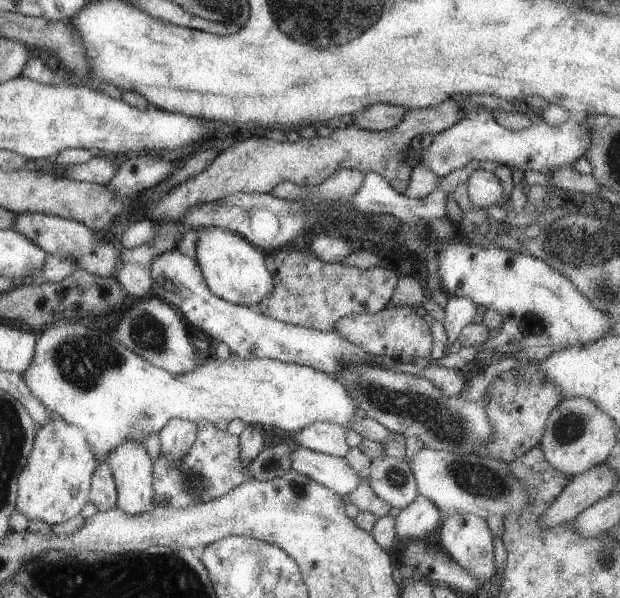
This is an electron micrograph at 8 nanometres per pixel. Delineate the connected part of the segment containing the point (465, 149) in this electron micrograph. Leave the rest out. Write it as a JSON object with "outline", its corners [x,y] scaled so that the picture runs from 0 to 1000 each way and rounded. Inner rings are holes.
{"outline":[[[755,162],[745,164],[737,171],[737,176],[744,184],[744,199],[716,221],[703,224],[700,236],[697,236],[694,246],[685,253],[669,256],[666,249],[660,247],[653,254],[653,261],[656,263],[655,274],[665,279],[676,273],[685,274],[710,298],[719,294],[724,288],[750,279],[766,266],[805,271],[806,274],[840,284],[844,289],[848,286],[865,286],[884,293],[895,284],[923,279],[932,266],[944,261],[955,241],[955,219],[944,207],[947,196],[952,196],[952,192],[947,192],[944,187],[923,187],[919,197],[898,212],[887,212],[881,202],[868,202],[868,206],[858,206],[848,216],[831,219],[829,216],[816,216],[813,209],[806,209],[795,194],[792,182],[761,172]]]}

